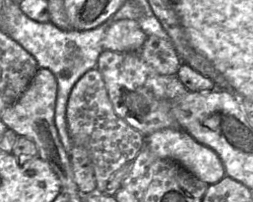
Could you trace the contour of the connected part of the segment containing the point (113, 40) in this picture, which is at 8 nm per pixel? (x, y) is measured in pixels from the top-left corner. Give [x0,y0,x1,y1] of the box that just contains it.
[102,19,147,52]

